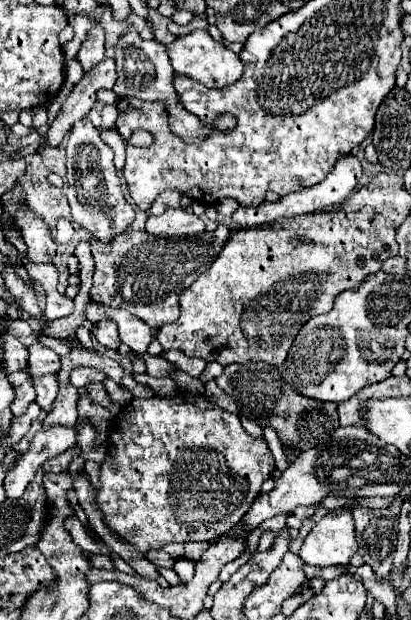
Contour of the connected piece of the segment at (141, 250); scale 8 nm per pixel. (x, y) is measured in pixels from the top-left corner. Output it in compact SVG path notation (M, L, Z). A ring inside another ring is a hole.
M219 225L213 233L205 231L195 237L153 237L149 233L123 233L111 245L101 245L91 239L91 253L95 261L91 299L95 303L107 303L111 307L123 307L143 319L151 329L159 329L165 323L175 323L179 309L179 295L189 287L221 253L231 229Z

